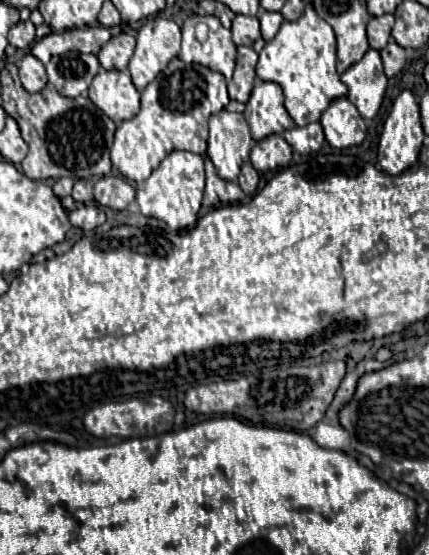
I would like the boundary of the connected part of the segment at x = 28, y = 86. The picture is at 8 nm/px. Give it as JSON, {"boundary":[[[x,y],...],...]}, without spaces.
{"boundary":[[[29,53],[23,55],[19,61],[19,79],[21,79],[21,85],[25,87],[25,91],[29,91],[29,93],[41,91],[47,85],[45,65]]]}

